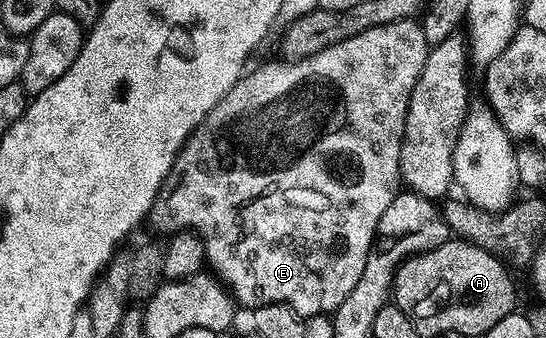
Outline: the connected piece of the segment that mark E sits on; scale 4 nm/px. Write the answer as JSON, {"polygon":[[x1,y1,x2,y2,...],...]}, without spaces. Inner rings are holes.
{"polygon":[[411,18,372,26,303,60,277,62,278,64,270,64,267,68,258,68,255,72,247,71,186,140,185,147,178,153,178,158,170,171,170,177,158,193,158,201,154,203,152,213,153,219,171,224,171,229,174,230,197,230,206,243,209,265,212,268,214,266,213,271,232,291,239,305,247,304,250,310,254,310,260,304,286,304,303,318,337,312,344,298,348,298,348,294,356,290,356,282,360,282,360,274,364,274,364,262,368,262,370,247,374,245,376,226,384,210,388,210,392,198,400,191,400,150,408,102,412,98,412,90,416,90,416,82,424,70,424,62,430,49,431,45,427,44,424,38,421,23]]}

